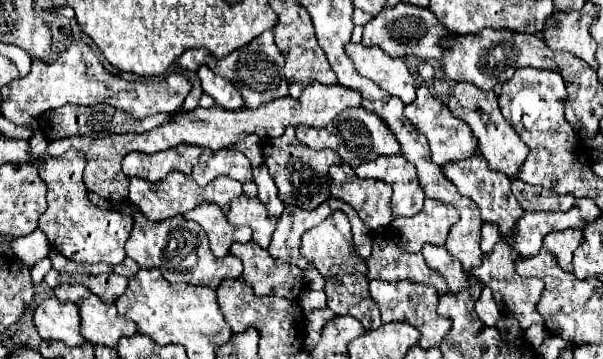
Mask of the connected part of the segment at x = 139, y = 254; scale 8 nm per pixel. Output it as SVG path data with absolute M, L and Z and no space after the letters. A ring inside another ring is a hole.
M136 208L133 214L134 224L131 236L127 238L125 252L129 258L133 258L141 268L159 268L163 272L163 278L171 284L185 282L193 286L209 286L217 288L221 280L225 278L239 278L241 276L241 260L233 254L225 258L215 258L205 230L197 222L189 222L183 216L173 216L161 222L147 220L141 211Z

